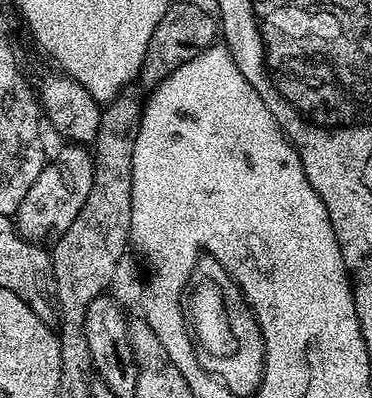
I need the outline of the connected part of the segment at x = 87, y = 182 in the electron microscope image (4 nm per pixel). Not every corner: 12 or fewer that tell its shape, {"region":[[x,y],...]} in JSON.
{"region":[[66,145],[16,212],[19,234],[45,244],[84,209],[91,152]]}

